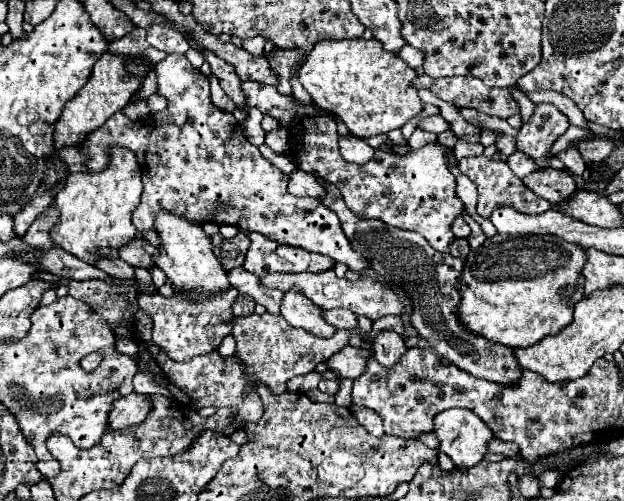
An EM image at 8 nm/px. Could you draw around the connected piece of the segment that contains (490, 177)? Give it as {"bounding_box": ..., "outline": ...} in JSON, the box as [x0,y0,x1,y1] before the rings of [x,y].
{"bounding_box":[458,157,552,217],"outline":[[[468,157],[468,159],[458,159],[458,169],[476,183],[478,187],[478,213],[482,217],[488,217],[496,207],[500,205],[512,205],[514,209],[522,213],[542,213],[548,211],[552,205],[546,199],[536,197],[524,183],[522,179],[514,179],[510,167],[500,161],[500,159],[488,159],[488,157]]]}

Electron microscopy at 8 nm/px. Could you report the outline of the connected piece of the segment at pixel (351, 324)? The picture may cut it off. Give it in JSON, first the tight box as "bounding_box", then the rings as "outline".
{"bounding_box":[324,309,358,329],"outline":[[[332,309],[332,311],[324,311],[324,319],[334,325],[336,329],[354,329],[358,325],[356,315],[348,309]]]}

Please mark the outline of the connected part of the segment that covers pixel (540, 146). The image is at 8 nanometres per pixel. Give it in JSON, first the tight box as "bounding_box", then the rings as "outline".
{"bounding_box":[516,103,570,169],"outline":[[[538,103],[534,105],[532,117],[522,123],[516,135],[518,151],[530,155],[538,161],[538,169],[550,167],[548,151],[552,143],[570,127],[570,121],[564,113],[558,111],[552,103]]]}

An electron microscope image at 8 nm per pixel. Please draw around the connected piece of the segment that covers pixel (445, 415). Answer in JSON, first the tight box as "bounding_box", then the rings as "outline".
{"bounding_box":[434,409,492,469],"outline":[[[468,409],[442,411],[436,417],[434,433],[440,441],[440,451],[460,469],[480,463],[486,455],[486,443],[492,437],[486,423]]]}

